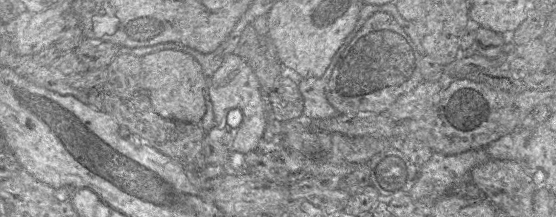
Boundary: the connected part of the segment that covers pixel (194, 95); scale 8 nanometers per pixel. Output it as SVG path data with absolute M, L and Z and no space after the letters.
M164 49L141 59L145 89L155 112L169 120L200 124L206 112L205 75L201 65L188 53Z

